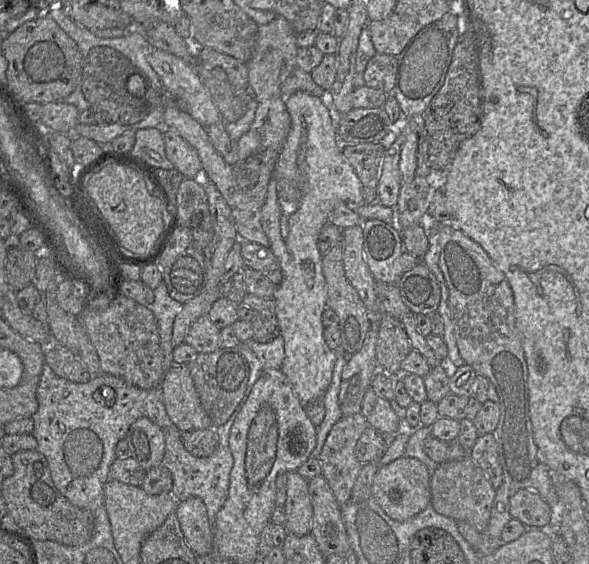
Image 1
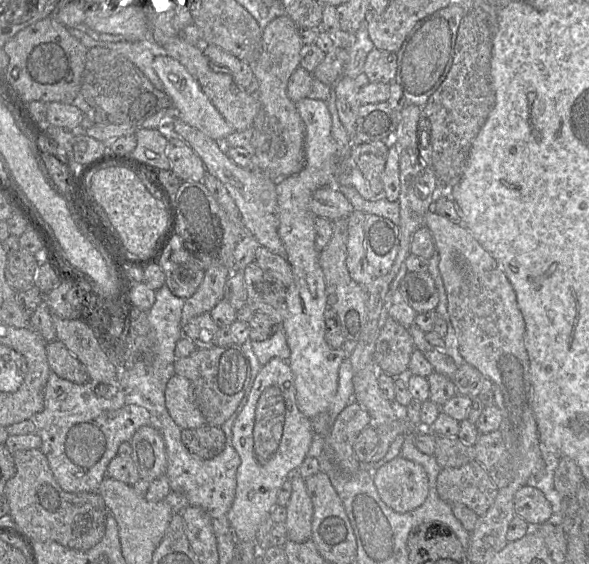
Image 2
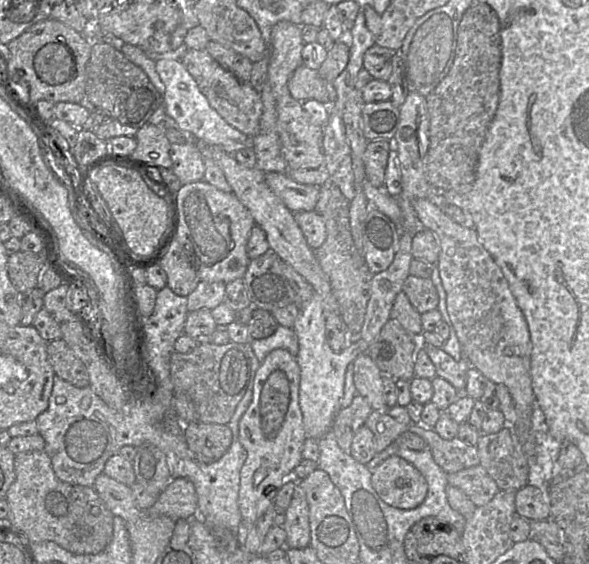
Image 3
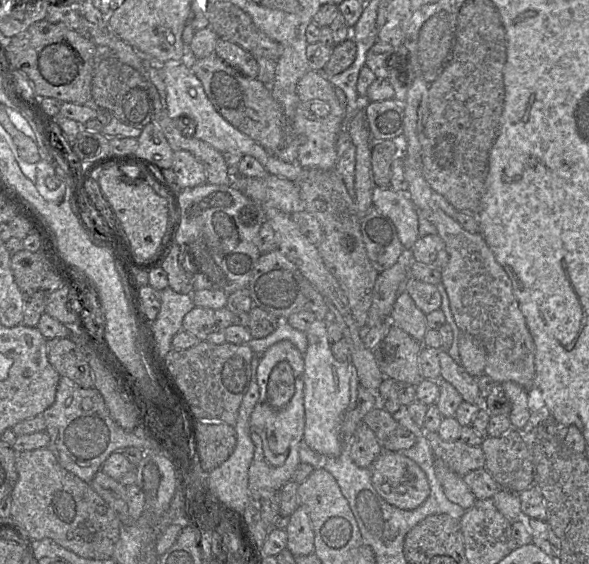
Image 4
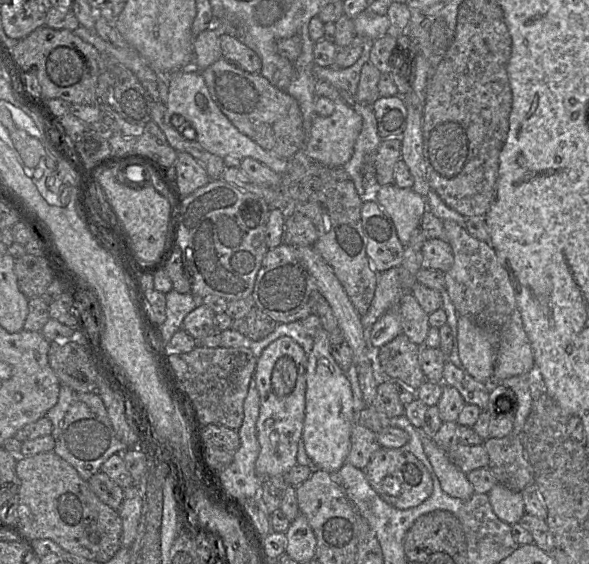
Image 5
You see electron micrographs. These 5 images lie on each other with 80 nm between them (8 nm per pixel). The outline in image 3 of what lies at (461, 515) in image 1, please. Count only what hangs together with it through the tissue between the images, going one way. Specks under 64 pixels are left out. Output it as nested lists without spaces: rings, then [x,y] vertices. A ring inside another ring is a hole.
[[[480,464],[447,476],[448,485],[460,489],[476,507],[486,505],[499,488]]]

